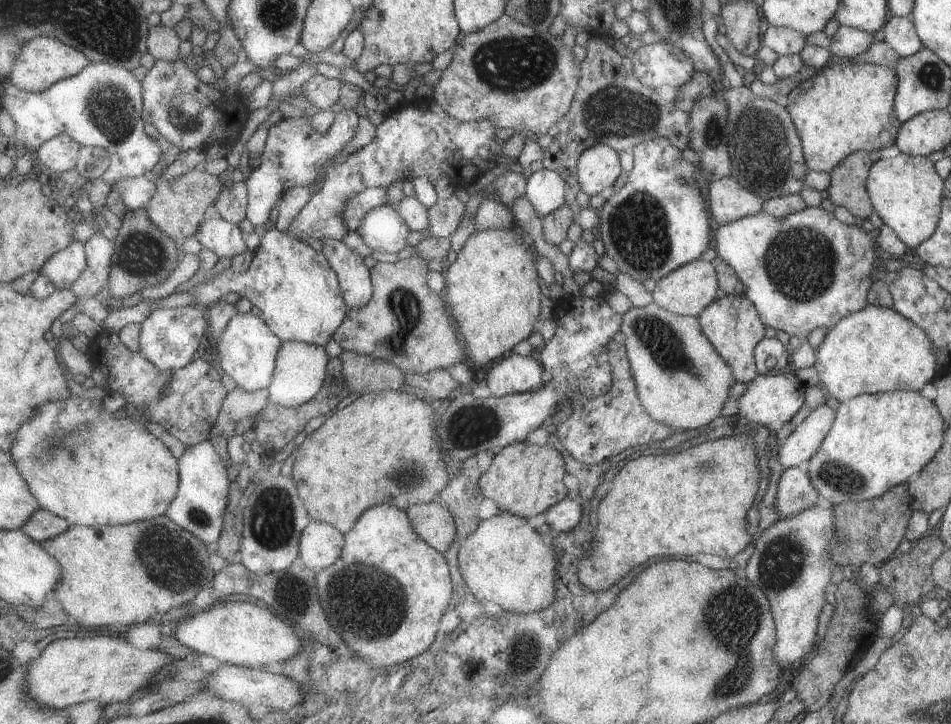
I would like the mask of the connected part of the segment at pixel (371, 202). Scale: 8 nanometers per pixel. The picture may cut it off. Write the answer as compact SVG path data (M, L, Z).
M389 186L371 188L345 202L343 218L350 231L357 231L371 210L387 205L387 188L389 190Z

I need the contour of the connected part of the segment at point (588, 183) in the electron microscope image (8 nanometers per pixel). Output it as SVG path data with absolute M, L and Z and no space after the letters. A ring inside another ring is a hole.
M599 144L584 150L579 156L579 188L589 196L609 188L619 176L619 172L621 166L617 152L609 146Z

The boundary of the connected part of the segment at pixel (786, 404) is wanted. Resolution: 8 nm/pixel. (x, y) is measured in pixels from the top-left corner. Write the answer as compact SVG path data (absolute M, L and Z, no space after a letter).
M793 373L769 374L755 376L745 384L745 390L737 396L737 416L745 418L756 426L766 429L769 424L785 424L790 422L793 414L803 406L805 386L797 380Z

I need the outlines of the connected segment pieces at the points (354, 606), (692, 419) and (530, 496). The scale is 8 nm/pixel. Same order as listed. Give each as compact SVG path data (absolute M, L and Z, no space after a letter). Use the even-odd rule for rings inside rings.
M391 505L367 510L355 528L345 536L342 558L317 572L317 578L323 606L333 626L341 630L349 642L347 648L361 658L363 665L371 668L403 664L430 650L438 638L443 616L454 598L454 582L446 556L419 536L405 510Z
M650 303L645 307L632 307L622 315L620 332L624 337L626 358L630 362L639 402L643 412L651 420L669 426L675 432L683 432L689 428L701 428L720 416L721 406L727 400L729 388L736 384L731 376L729 366L719 358L713 346L701 333L697 317L675 316Z
M514 443L495 454L490 470L480 479L482 497L493 500L503 512L530 519L547 512L551 506L567 499L569 488L565 484L567 462L561 450L553 446Z

